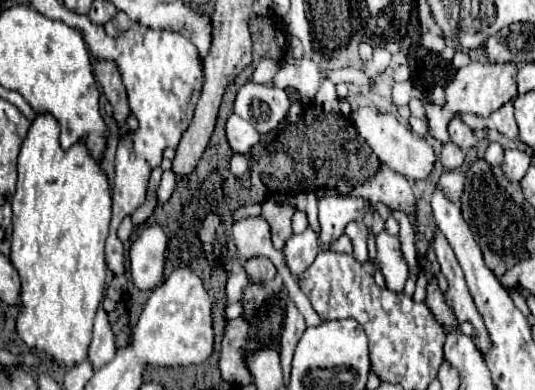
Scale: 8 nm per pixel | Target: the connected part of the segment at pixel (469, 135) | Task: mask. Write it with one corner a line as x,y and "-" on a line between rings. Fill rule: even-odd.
453,119
449,125
449,137
453,143
457,143
461,149
473,149
479,143
479,137
475,131
465,125
461,119

